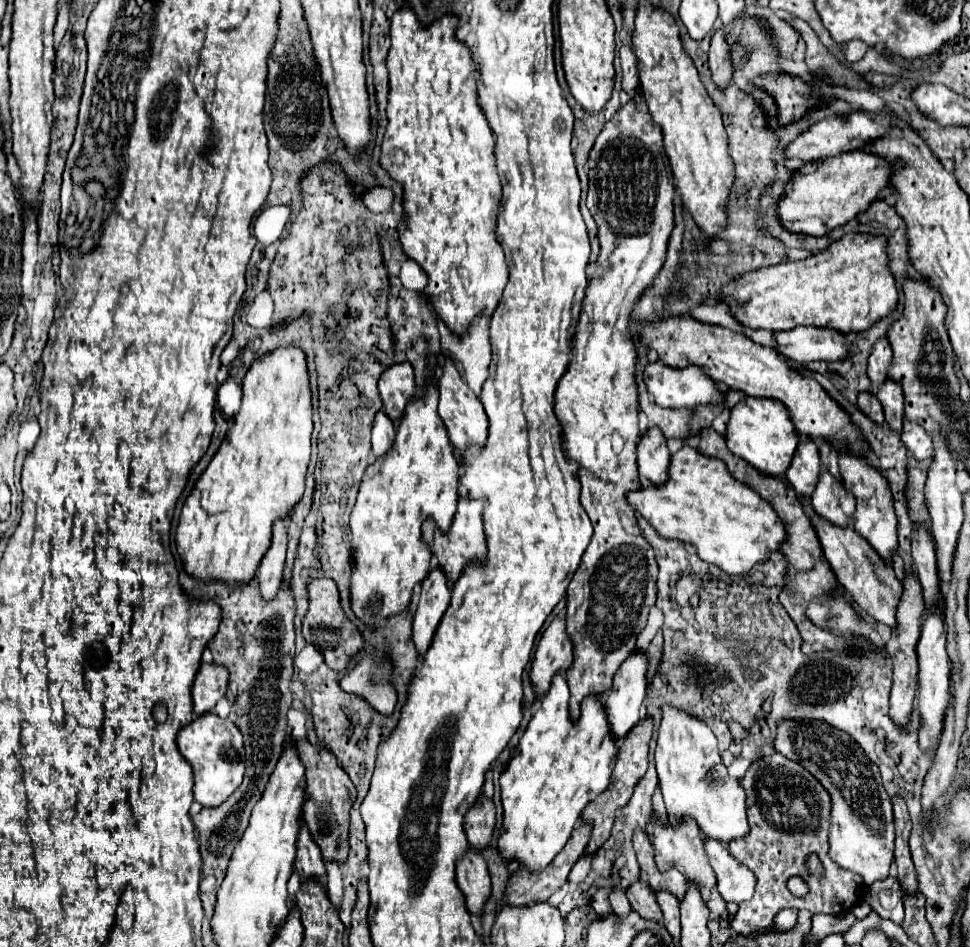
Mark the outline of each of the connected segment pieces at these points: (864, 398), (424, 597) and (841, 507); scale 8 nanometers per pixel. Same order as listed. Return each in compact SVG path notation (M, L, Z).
M862 392L862 394L858 396L858 410L860 410L860 412L864 412L864 414L866 414L872 422L876 422L876 424L882 424L882 422L884 422L882 406L880 406L878 398L876 398L876 396L872 396L872 394Z
M440 568L432 570L428 578L422 582L418 610L412 622L412 640L422 658L432 644L432 636L438 628L442 614L450 604L450 590L446 584L446 576Z
M828 470L820 472L820 480L810 496L810 502L816 514L836 526L848 526L856 508L854 496L846 492L842 482L838 482Z

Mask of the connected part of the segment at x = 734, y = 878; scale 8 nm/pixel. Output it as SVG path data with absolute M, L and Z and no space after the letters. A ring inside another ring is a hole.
M708 838L704 842L704 850L716 874L716 888L720 896L736 904L740 904L742 900L750 900L756 886L754 874L746 866L742 866L720 842Z

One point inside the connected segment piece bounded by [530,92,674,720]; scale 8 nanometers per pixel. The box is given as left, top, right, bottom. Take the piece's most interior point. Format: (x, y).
(630, 196)

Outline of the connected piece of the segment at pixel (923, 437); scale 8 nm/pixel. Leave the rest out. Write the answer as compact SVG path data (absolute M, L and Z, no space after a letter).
M904 418L904 430L902 430L900 438L906 444L910 456L914 456L916 460L932 458L932 452L934 452L932 450L932 438L928 436L928 432L922 426L918 426L914 422L908 422Z

